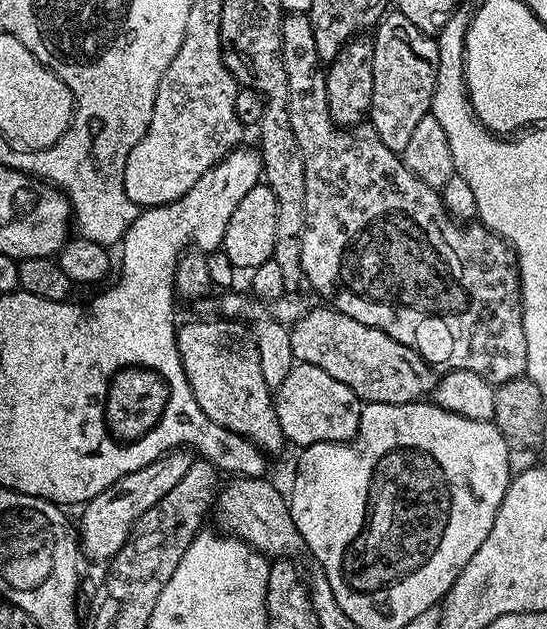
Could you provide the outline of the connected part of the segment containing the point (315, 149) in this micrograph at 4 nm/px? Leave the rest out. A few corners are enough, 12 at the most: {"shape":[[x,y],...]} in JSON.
{"shape":[[317,51],[283,61],[301,273],[494,385],[527,365],[509,242],[462,225]]}

